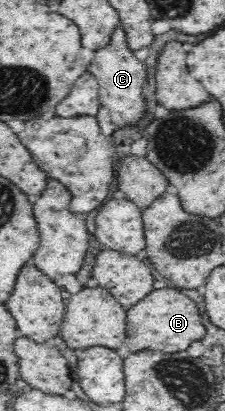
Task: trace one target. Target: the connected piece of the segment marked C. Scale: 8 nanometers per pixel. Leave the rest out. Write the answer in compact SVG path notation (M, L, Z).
M121 27L113 31L109 43L98 49L94 57L88 71L98 79L99 101L101 101L101 105L109 107L113 123L131 125L131 123L139 121L145 111L143 83L147 81L146 65L133 57L133 51L127 47L125 33Z

